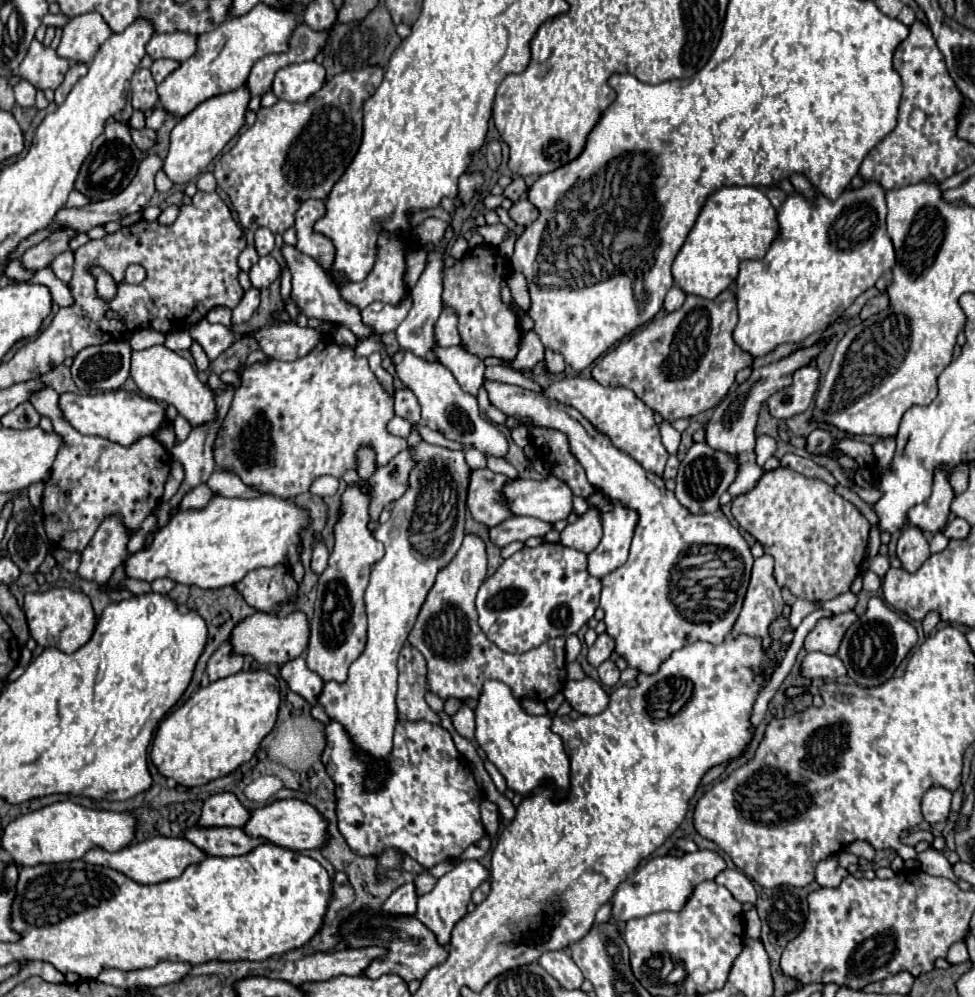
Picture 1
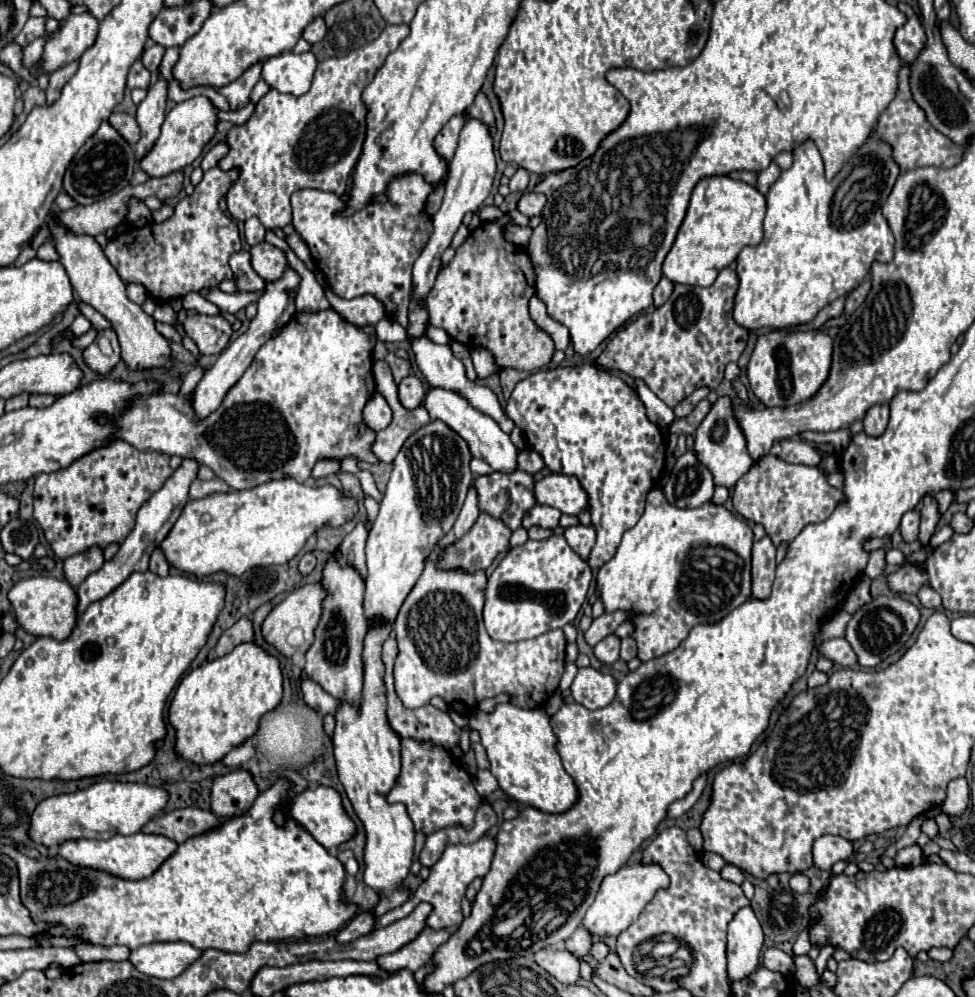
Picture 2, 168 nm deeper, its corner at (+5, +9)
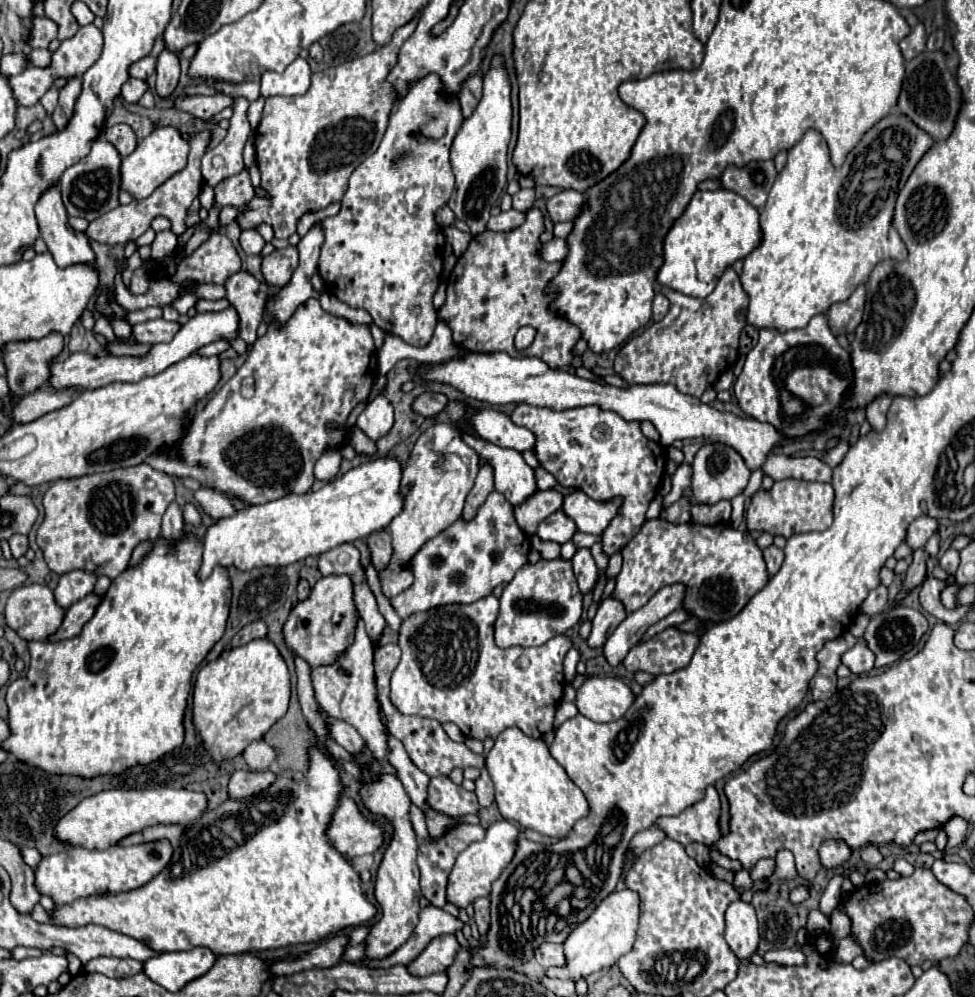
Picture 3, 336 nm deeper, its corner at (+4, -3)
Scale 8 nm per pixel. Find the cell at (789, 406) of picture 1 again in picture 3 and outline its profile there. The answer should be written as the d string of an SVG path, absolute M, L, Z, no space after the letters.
M818 314L802 330L790 330L784 334L774 330L760 330L758 344L748 352L744 370L736 378L736 382L734 380L731 369L725 370L714 384L714 388L717 392L729 390L734 383L734 396L738 398L738 404L746 414L750 414L760 422L768 422L780 428L780 432L788 440L794 440L816 430L826 430L826 424L822 422L824 416L832 416L836 418L836 422L844 422L844 412L840 410L840 404L846 388L852 384L852 366L850 366L848 352L840 348L834 334L830 332L826 316Z

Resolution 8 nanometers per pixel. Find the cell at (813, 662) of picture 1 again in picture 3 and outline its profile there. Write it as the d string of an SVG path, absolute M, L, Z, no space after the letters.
M858 642L854 648L844 652L842 664L848 666L852 674L866 674L874 668L874 654L866 648L864 642Z

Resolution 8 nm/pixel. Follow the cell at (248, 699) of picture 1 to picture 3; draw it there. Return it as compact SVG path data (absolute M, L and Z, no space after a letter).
M260 638L226 650L216 662L200 668L192 692L192 724L212 760L224 762L242 754L250 742L260 740L286 714L288 702L290 676L286 662L268 638Z

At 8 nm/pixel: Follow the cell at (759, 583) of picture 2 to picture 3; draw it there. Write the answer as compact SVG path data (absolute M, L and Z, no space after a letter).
M774 544L764 550L764 562L766 562L766 568L768 568L770 576L774 576L780 570L782 560L784 560L784 552L780 548L776 548Z

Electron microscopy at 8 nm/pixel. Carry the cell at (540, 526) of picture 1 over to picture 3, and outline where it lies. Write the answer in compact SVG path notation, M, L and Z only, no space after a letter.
M558 510L558 512L554 512L552 516L548 516L546 520L540 522L536 534L542 540L552 540L552 542L564 544L564 542L572 540L574 532L576 532L576 524L562 510Z

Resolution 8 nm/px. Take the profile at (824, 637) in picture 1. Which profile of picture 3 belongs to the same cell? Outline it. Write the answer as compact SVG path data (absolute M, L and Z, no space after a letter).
M880 584L878 588L874 588L874 590L866 596L864 604L860 606L860 612L866 614L866 616L876 616L876 614L880 614L880 612L884 610L886 602L888 602L888 588Z

